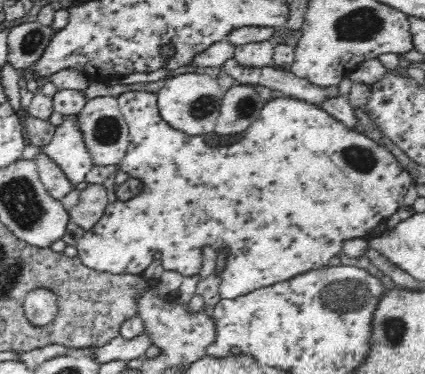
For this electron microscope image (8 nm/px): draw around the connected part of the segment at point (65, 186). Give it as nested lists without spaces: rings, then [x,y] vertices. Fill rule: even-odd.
[[[38,152],[34,155],[33,161],[36,163],[39,179],[54,200],[62,200],[75,188],[72,181],[68,179],[68,175],[64,173],[64,169],[50,158],[48,153]]]

